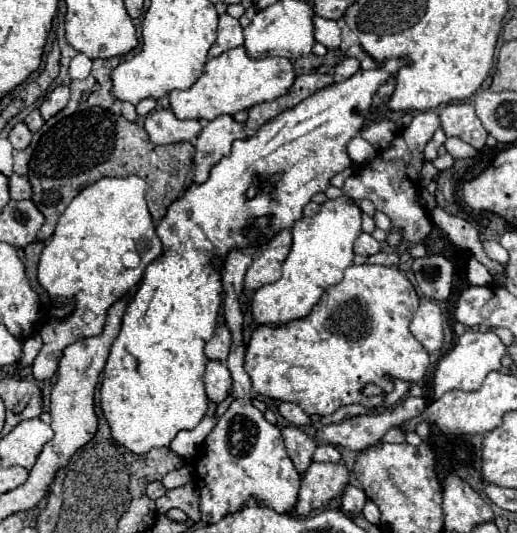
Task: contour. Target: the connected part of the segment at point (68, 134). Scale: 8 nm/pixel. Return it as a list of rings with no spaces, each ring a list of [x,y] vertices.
[[[91,108],[85,112],[77,112],[61,122],[57,122],[51,130],[47,130],[39,144],[33,150],[29,162],[29,182],[33,186],[31,200],[45,216],[45,224],[37,234],[39,242],[47,242],[53,234],[59,216],[69,206],[69,202],[89,184],[97,182],[105,176],[139,176],[143,178],[149,188],[147,204],[149,212],[155,222],[159,222],[171,202],[175,202],[187,182],[187,172],[191,174],[191,158],[193,158],[193,144],[191,142],[177,142],[169,146],[153,146],[143,126],[137,122],[129,122],[123,116],[115,116],[103,108]]]

